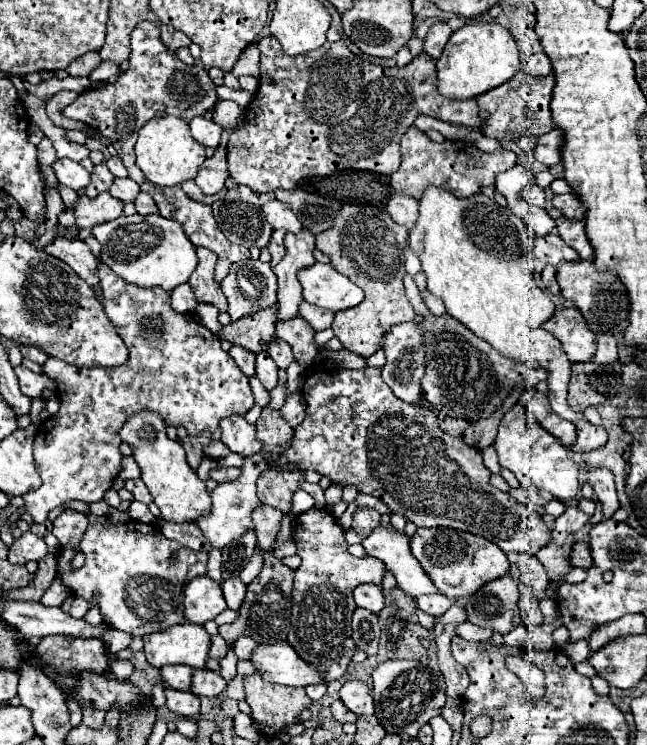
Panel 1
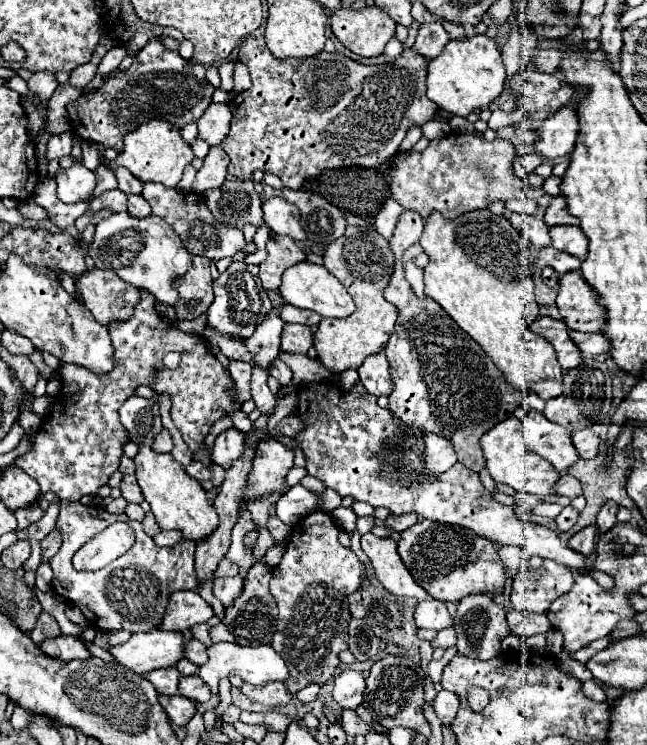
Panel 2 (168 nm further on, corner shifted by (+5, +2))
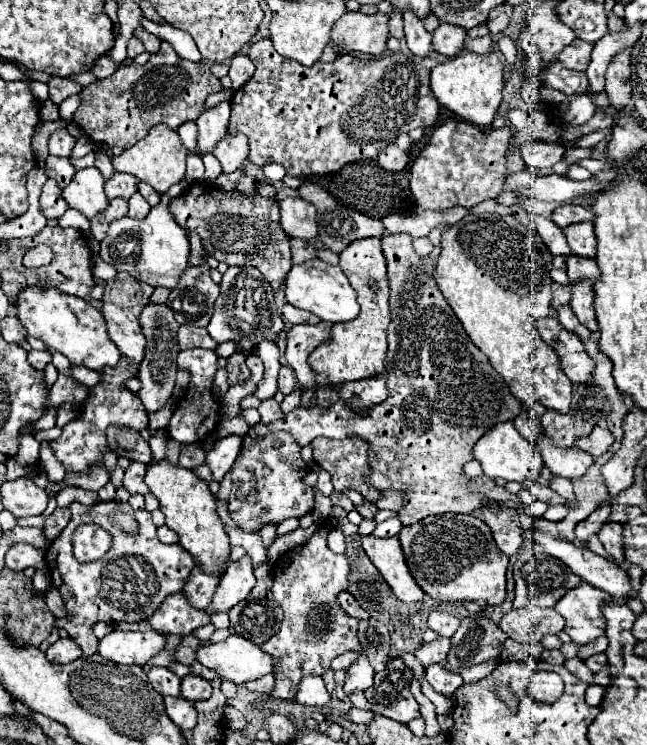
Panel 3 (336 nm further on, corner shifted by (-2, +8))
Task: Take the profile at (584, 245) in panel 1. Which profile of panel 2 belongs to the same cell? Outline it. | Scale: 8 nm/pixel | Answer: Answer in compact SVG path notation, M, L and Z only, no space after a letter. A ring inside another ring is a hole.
M551 226L549 234L551 234L553 246L557 250L569 252L569 254L581 258L581 260L585 258L587 240L585 240L585 234L581 232L579 226Z

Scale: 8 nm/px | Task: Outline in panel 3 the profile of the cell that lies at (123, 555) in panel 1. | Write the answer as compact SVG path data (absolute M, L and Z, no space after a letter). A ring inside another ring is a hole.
M80 502L70 504L72 518L68 526L58 534L58 538L46 550L46 564L52 576L54 586L60 590L68 622L64 618L56 618L56 626L64 628L68 636L82 648L83 656L91 656L97 652L99 640L92 632L96 622L118 624L118 622L140 622L148 620L154 610L162 604L162 600L170 594L176 594L184 588L184 582L190 576L190 570L196 566L192 556L182 550L178 544L162 544L156 538L156 526L146 510L132 510L128 502L98 502L94 506L84 506ZM112 510L122 510L132 514L138 520L138 534L126 536L110 524L108 514ZM80 524L98 524L108 530L112 536L112 548L104 554L102 560L82 564L72 554L72 532Z

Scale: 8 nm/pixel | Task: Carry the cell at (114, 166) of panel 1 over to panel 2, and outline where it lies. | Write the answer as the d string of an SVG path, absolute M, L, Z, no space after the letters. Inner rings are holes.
M117 166L117 168L113 168L113 174L117 176L119 188L121 188L123 192L127 192L127 194L141 194L141 190L143 190L143 182L137 180L127 168Z

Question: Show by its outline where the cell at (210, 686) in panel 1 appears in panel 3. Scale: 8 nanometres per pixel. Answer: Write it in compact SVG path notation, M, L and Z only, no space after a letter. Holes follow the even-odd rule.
M188 674L182 678L182 684L180 684L180 696L188 702L198 702L198 700L208 700L212 694L212 686L208 680L200 678L200 676L194 676L194 674Z

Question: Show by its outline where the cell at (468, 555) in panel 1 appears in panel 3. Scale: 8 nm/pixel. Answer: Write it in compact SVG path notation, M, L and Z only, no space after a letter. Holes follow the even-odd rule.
M466 514L428 516L400 530L406 564L416 584L440 602L484 602L502 604L506 596L508 556L502 554L488 526Z

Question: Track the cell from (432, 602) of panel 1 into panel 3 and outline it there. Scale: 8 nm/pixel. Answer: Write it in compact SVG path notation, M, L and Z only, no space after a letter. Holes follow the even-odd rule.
M430 612L428 616L428 628L438 632L440 636L452 636L458 624L460 620L456 620L452 614L446 614L446 612Z

